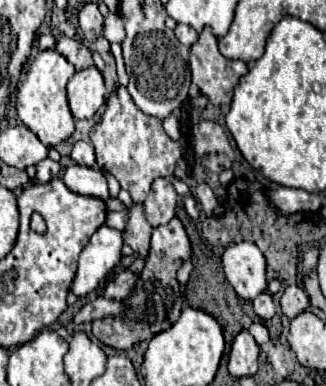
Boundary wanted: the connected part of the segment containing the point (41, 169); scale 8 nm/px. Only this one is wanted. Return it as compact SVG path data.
M50 157L44 159L44 161L40 161L40 163L36 165L36 179L38 179L40 183L48 183L50 179L54 179L54 177L58 177L58 175L60 175L60 165L58 165L56 161L52 161Z

